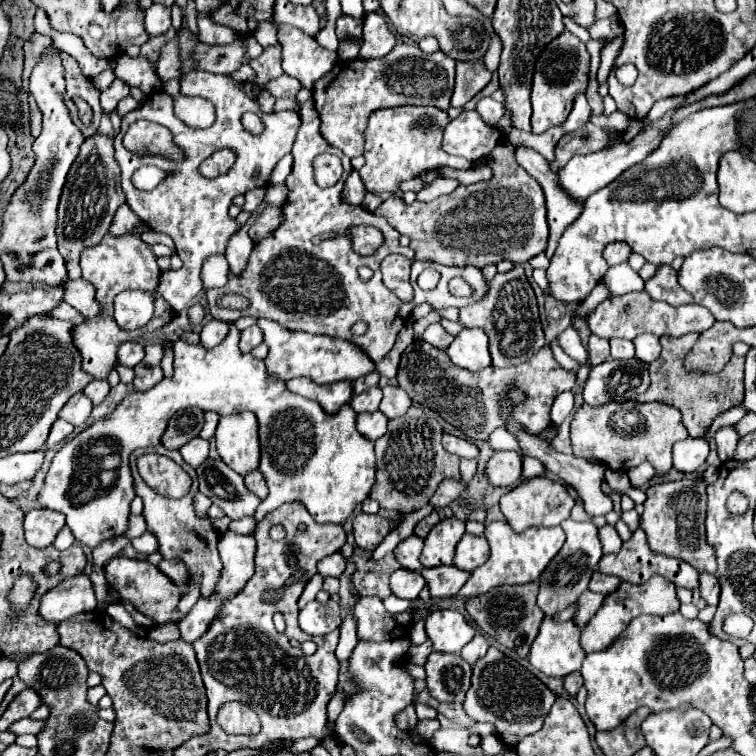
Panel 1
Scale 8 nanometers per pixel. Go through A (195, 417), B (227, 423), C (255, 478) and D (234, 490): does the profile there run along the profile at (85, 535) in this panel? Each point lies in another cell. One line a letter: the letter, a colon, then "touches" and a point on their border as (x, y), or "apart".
A: touches (175, 413)
B: touches (258, 430)
C: touches (266, 483)
D: touches (257, 507)

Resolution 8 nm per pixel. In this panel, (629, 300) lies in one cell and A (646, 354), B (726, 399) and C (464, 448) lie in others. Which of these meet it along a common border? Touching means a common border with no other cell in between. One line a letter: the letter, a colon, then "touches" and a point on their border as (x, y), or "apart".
A: touches (647, 333)
B: touches (679, 336)
C: apart

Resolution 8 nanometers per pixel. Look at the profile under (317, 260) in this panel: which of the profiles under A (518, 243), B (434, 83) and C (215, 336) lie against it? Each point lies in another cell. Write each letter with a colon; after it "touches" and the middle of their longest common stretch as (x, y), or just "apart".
A: touches (440, 262)
B: touches (321, 133)
C: touches (220, 319)

